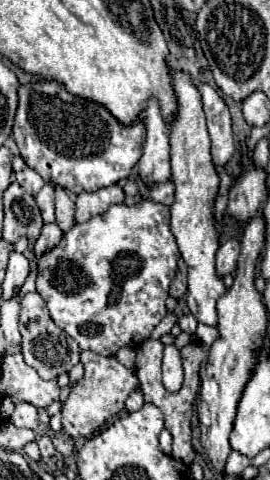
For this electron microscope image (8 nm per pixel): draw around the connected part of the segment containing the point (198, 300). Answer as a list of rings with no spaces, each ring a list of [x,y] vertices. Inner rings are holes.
[[[185,71],[171,73],[173,91],[177,97],[177,111],[171,121],[171,175],[175,183],[175,203],[171,205],[171,231],[177,239],[181,257],[189,265],[187,305],[199,323],[217,325],[217,299],[225,295],[225,285],[215,273],[215,253],[219,249],[219,235],[213,221],[213,203],[219,189],[219,175],[209,153],[209,135],[205,127],[205,113],[201,93]]]

